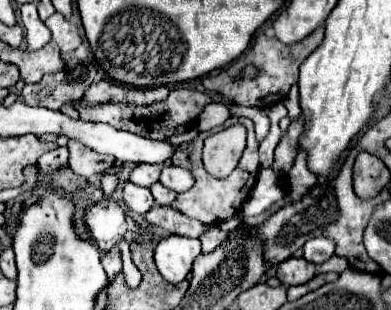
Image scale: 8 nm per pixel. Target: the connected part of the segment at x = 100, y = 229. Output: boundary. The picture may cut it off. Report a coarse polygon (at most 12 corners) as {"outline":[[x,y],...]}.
{"outline":[[114,174],[102,178],[104,198],[86,212],[86,226],[102,254],[128,230],[144,232],[112,194]]}

